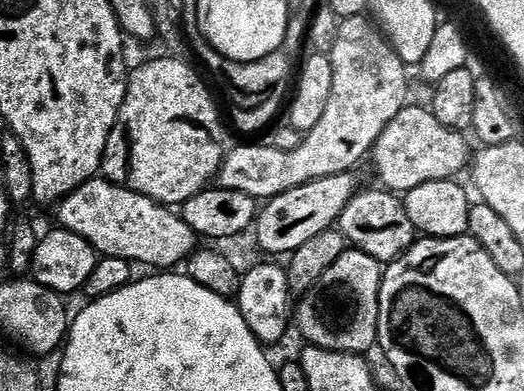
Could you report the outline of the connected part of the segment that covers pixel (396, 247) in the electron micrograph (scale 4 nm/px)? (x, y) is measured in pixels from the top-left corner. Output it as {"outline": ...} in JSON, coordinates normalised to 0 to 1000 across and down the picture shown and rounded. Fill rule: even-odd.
{"outline":[[[719,483],[683,491],[658,532],[643,583],[679,639],[700,647],[739,678],[742,668],[754,660],[760,665],[786,639],[800,586],[781,529],[756,491]]]}

